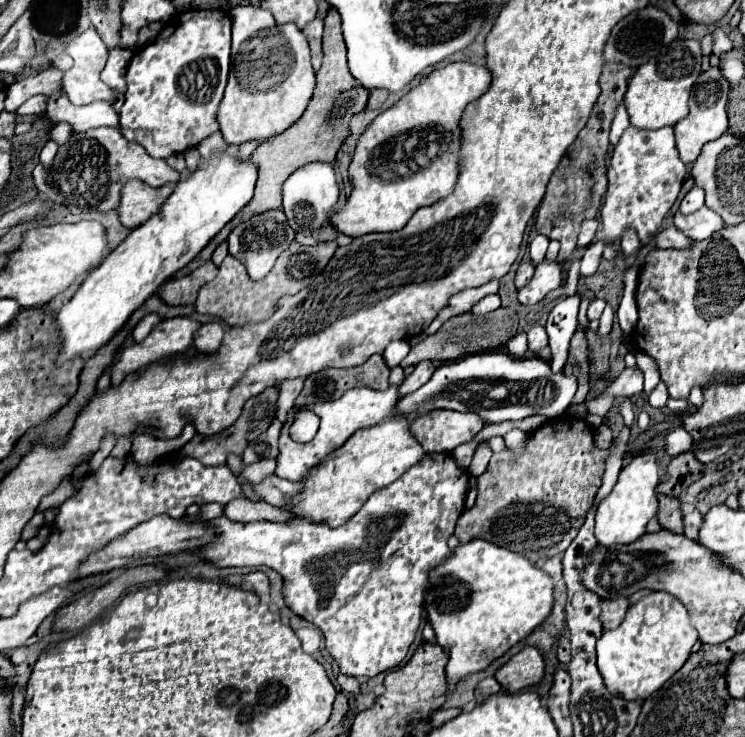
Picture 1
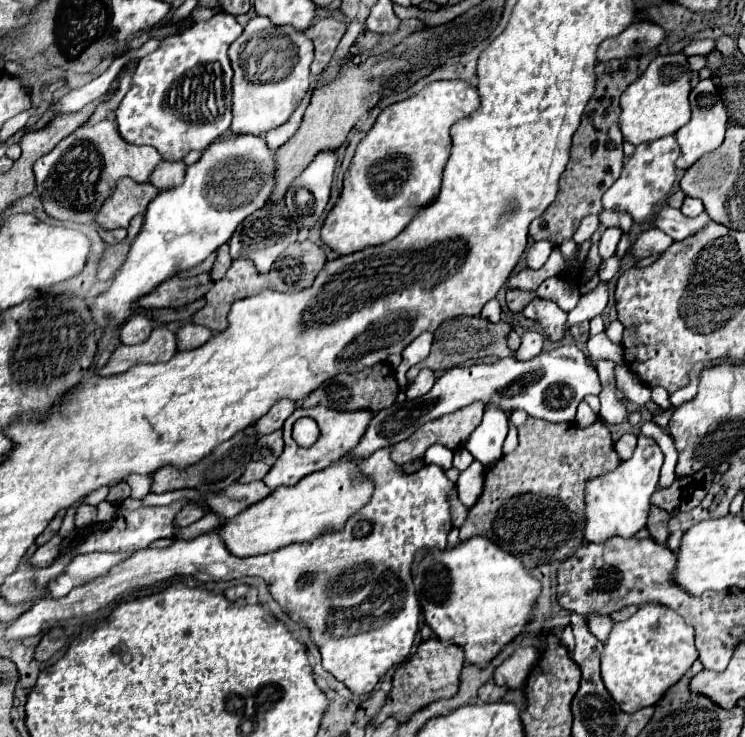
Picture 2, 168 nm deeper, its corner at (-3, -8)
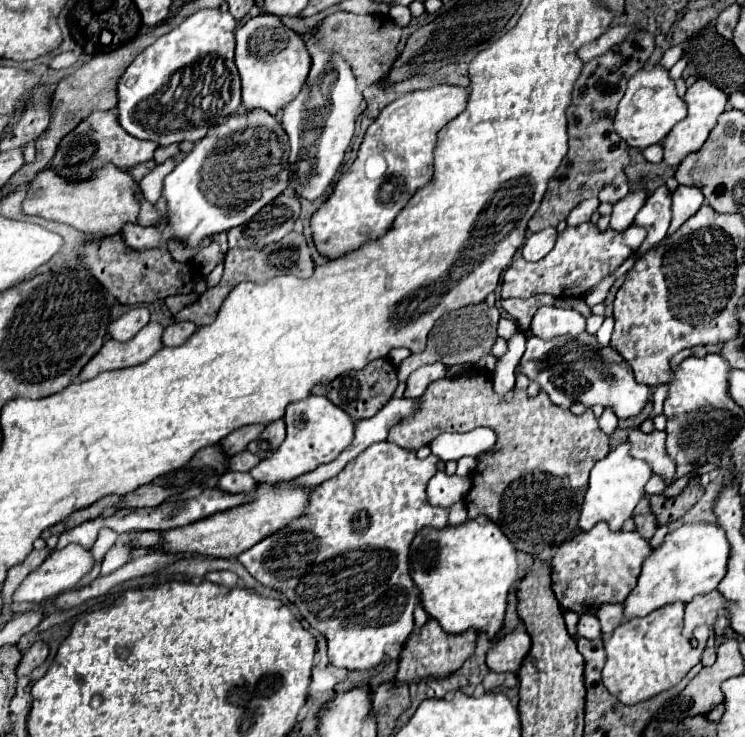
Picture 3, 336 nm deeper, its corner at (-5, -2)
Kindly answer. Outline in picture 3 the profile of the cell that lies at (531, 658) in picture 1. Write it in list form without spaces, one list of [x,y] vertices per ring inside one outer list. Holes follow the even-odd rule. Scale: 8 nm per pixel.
[[[514,629],[508,635],[504,635],[486,655],[486,665],[494,673],[506,673],[512,671],[516,673],[522,665],[522,659],[530,651],[530,635],[526,631]]]

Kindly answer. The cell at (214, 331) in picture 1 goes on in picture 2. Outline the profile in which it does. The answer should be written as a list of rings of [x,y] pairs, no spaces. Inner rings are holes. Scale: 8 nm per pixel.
[[[188,323],[188,325],[184,325],[184,327],[176,333],[176,337],[178,337],[178,341],[180,341],[178,349],[180,349],[180,351],[198,349],[198,347],[206,345],[206,343],[210,341],[210,337],[212,337],[212,335],[214,335],[214,333],[212,333],[210,329],[202,327],[202,325]]]

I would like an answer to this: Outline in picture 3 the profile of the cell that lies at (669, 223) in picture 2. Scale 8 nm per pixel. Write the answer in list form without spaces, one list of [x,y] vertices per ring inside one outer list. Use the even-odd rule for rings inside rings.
[[[660,185],[654,189],[654,193],[648,197],[646,205],[638,211],[634,223],[642,225],[648,231],[648,237],[644,239],[642,247],[638,249],[636,259],[648,251],[652,245],[662,241],[668,233],[672,220],[672,195],[666,185]]]

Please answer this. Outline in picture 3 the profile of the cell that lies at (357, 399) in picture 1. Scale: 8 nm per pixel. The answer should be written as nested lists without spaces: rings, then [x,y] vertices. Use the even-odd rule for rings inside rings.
[[[310,395],[302,401],[292,403],[286,409],[284,415],[288,435],[284,443],[266,459],[262,459],[250,475],[254,477],[256,483],[266,483],[266,485],[276,485],[284,483],[290,479],[296,479],[308,471],[314,471],[318,465],[330,463],[344,451],[352,439],[354,439],[354,421],[350,421],[350,415],[346,415],[340,407],[336,407],[332,401],[328,401],[322,395]]]

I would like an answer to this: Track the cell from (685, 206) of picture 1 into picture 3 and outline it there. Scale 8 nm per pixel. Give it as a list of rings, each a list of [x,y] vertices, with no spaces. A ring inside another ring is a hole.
[[[678,185],[678,189],[672,193],[672,225],[670,225],[670,231],[674,233],[702,205],[704,205],[704,195],[702,195],[702,191],[698,191],[698,187]]]

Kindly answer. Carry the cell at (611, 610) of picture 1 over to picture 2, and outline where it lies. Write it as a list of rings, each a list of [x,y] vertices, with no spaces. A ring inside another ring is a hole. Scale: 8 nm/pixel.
[[[590,615],[588,617],[588,625],[590,625],[590,631],[600,639],[600,641],[606,641],[612,627],[614,627],[614,619],[610,615]]]

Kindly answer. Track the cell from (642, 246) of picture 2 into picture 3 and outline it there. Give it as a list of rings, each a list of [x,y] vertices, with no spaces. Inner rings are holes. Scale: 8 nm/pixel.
[[[580,223],[578,227],[566,227],[558,233],[554,249],[540,261],[528,263],[524,259],[514,259],[502,277],[502,297],[528,299],[538,293],[548,293],[552,297],[586,297],[602,279],[610,277],[634,249],[646,239],[646,229],[630,225],[626,231],[616,233],[614,229],[600,231],[594,223]]]

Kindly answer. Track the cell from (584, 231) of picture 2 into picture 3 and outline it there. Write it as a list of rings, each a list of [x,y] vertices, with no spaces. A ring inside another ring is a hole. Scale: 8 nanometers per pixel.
[[[590,197],[590,199],[584,199],[584,201],[580,201],[572,211],[570,211],[570,215],[568,215],[568,219],[566,219],[566,223],[568,225],[578,225],[578,223],[586,223],[586,221],[590,221],[590,217],[592,217],[592,213],[598,209],[598,199],[596,197]]]

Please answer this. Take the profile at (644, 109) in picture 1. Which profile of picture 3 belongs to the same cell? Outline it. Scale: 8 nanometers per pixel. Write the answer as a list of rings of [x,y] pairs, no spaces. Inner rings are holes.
[[[660,67],[640,69],[634,77],[630,77],[626,93],[618,103],[614,127],[628,147],[644,151],[646,147],[660,143],[682,117],[686,117],[686,103],[676,95],[676,87],[668,71]]]

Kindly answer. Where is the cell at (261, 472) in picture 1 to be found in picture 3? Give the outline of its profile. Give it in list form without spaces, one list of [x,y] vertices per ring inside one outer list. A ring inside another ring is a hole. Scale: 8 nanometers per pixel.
[[[242,451],[242,453],[234,455],[234,457],[230,457],[230,469],[232,471],[250,471],[252,467],[258,465],[258,461],[260,459],[256,455],[252,455],[250,451]]]

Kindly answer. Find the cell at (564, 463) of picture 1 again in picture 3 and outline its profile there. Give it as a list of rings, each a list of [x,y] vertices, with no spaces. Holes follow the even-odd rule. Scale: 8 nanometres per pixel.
[[[472,367],[458,377],[438,379],[430,383],[426,393],[420,397],[418,411],[410,419],[402,419],[396,427],[392,427],[388,433],[388,441],[404,449],[420,449],[428,445],[438,433],[468,433],[478,427],[490,427],[496,433],[496,445],[476,457],[478,463],[470,473],[472,489],[464,497],[468,517],[490,517],[508,535],[518,551],[548,559],[554,549],[558,549],[558,545],[572,537],[572,533],[578,529],[578,515],[588,487],[588,473],[598,459],[608,455],[608,435],[600,431],[598,419],[592,415],[592,409],[586,409],[582,415],[572,415],[568,409],[554,405],[546,391],[540,391],[536,397],[528,397],[526,389],[516,387],[500,397],[492,389],[492,375]]]

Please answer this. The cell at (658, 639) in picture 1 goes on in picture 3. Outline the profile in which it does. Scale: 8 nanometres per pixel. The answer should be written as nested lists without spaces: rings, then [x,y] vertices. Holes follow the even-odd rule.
[[[674,601],[642,619],[632,619],[630,623],[616,627],[614,633],[604,639],[604,687],[624,705],[632,705],[678,685],[684,675],[702,659],[702,651],[694,649],[690,641],[682,635],[682,623],[684,603]]]

